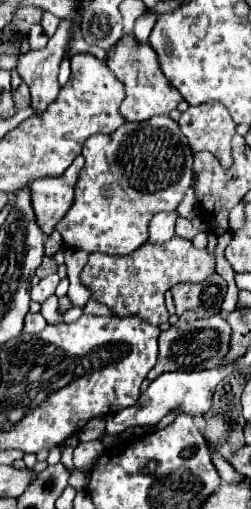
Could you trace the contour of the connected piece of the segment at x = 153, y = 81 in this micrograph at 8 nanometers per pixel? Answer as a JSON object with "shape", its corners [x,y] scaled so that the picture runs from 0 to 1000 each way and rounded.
{"shape":[[[534,69],[494,73],[462,84],[462,92],[430,104],[422,128],[470,151],[470,159],[486,159],[502,171],[502,194],[478,206],[478,222],[502,238],[574,238],[614,226],[669,226],[725,198],[725,187],[669,163],[653,143],[637,139],[637,128],[622,120],[622,104],[606,100],[606,92],[590,84],[582,88],[542,84]]]}

